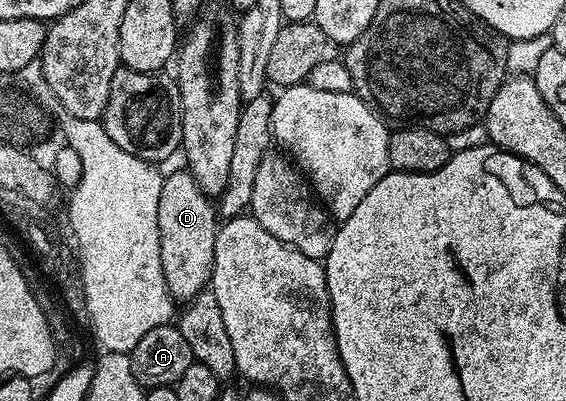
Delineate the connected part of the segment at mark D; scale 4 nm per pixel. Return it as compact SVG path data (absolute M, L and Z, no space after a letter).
M180 169L181 170L175 171L174 174L166 173L164 175L161 191L159 192L159 212L157 215L159 216L159 260L163 264L163 280L169 289L169 297L176 300L178 303L185 304L196 298L202 290L210 285L213 276L213 261L215 260L215 236L219 229L219 213L214 199L201 191L199 184L193 179L193 175L189 173L188 169Z

